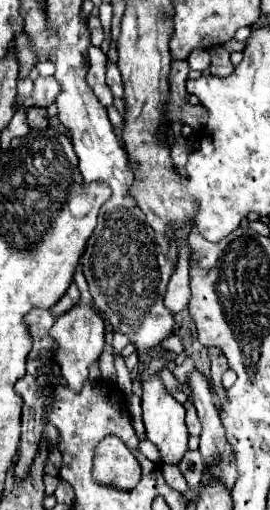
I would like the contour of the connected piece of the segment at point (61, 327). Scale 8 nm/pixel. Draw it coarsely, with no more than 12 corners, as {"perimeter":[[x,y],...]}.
{"perimeter":[[82,271],[80,303],[52,325],[56,363],[78,393],[104,347],[104,319]]}

